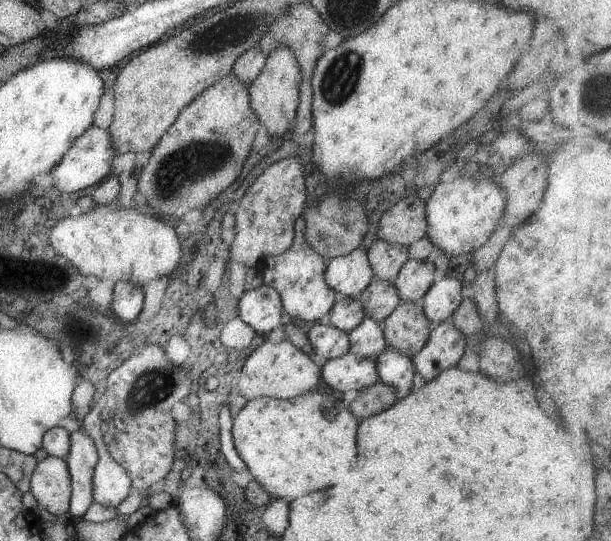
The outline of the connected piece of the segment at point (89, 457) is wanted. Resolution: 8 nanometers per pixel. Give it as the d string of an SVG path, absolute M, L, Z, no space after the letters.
M82 428L69 434L69 447L63 459L70 475L68 511L78 518L89 509L92 501L92 471L98 460L94 441Z

